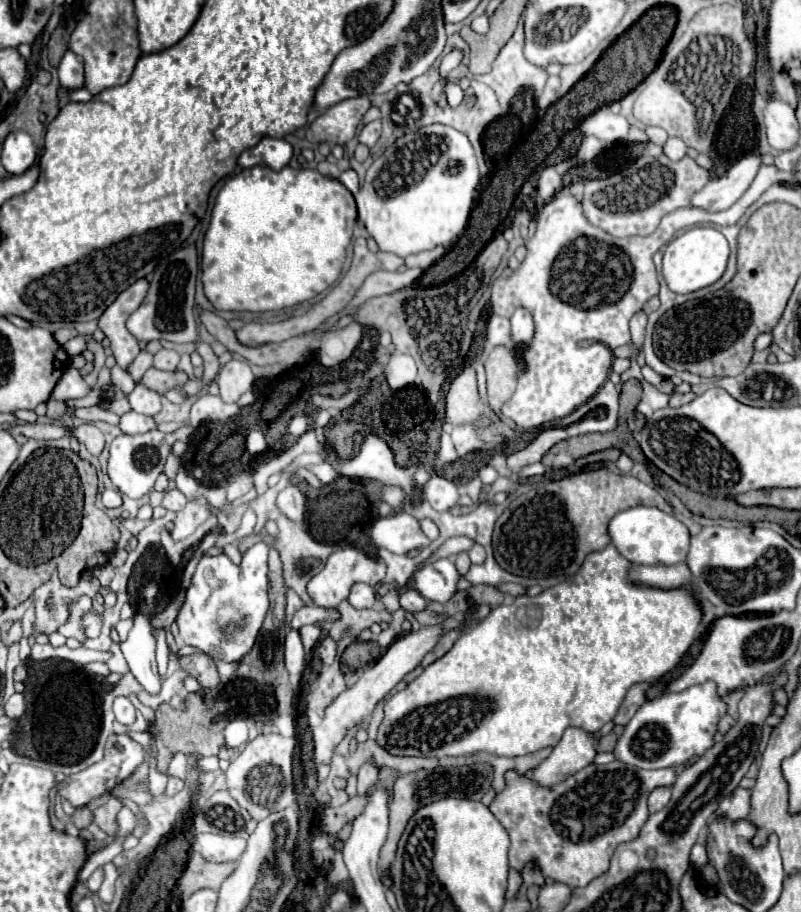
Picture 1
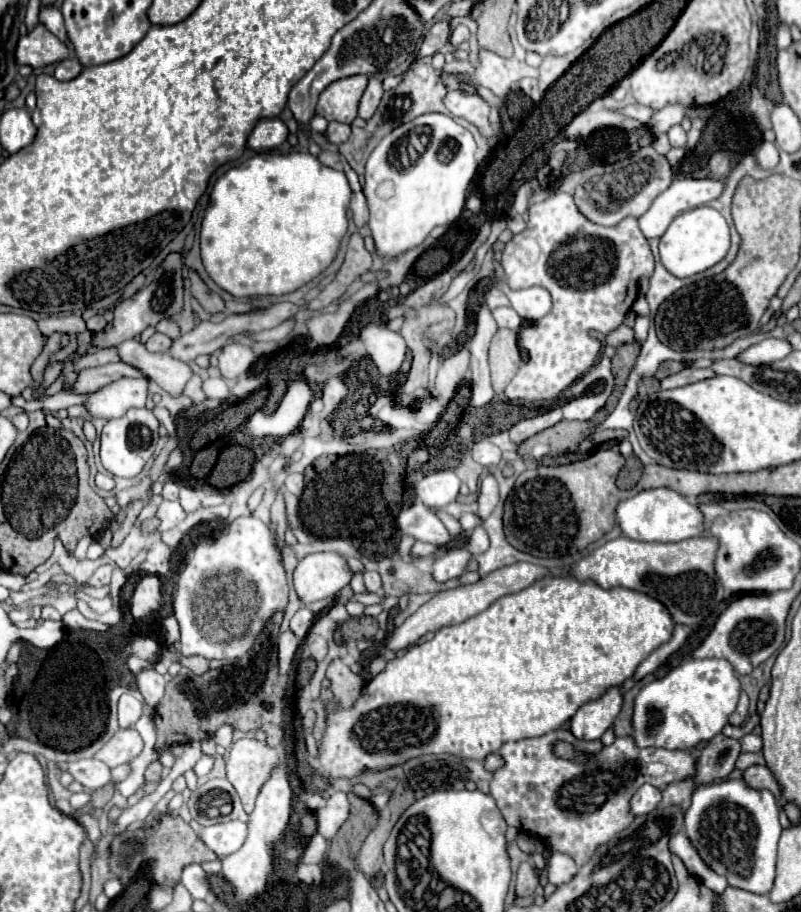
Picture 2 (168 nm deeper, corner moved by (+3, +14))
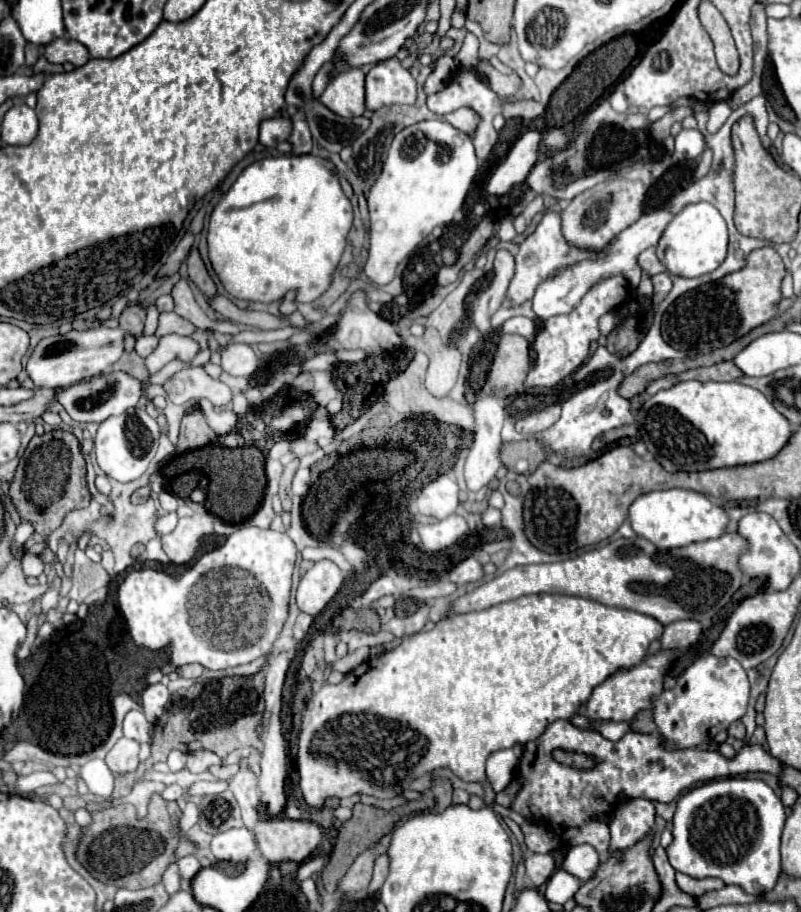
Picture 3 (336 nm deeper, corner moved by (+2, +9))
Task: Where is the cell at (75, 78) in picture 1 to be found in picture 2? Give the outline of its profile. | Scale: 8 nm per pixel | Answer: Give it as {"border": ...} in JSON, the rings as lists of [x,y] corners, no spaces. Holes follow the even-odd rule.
{"border":[[[41,7],[39,19],[41,19],[41,23],[43,23],[59,41],[69,41],[69,39],[67,39],[65,25],[63,25],[63,17],[61,17],[61,11],[59,11],[59,9],[55,9],[55,7]]]}

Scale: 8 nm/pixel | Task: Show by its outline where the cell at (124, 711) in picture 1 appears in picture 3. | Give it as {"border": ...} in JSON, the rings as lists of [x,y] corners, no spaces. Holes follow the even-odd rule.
{"border":[[[132,710],[126,714],[124,720],[124,736],[132,738],[140,744],[150,744],[152,742],[152,724],[146,720],[142,710]]]}

